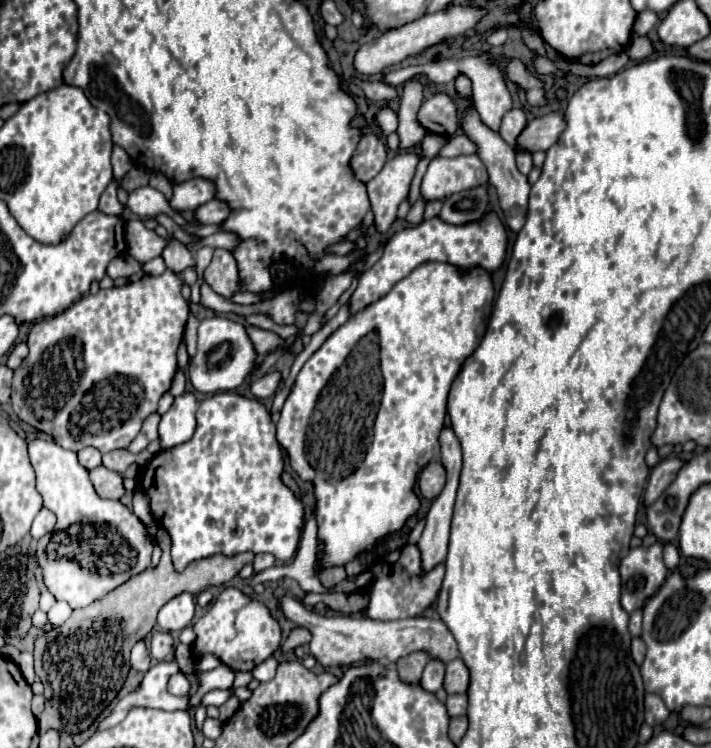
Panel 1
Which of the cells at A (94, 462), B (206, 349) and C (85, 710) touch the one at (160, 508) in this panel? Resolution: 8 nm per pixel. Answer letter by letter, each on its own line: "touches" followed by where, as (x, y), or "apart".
A: apart
B: touches (219, 391)
C: touches (197, 559)

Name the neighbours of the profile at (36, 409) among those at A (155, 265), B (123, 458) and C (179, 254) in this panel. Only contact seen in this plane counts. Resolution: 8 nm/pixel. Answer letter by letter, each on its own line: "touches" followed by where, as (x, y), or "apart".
A: touches (156, 275)
B: touches (114, 450)
C: touches (172, 271)

